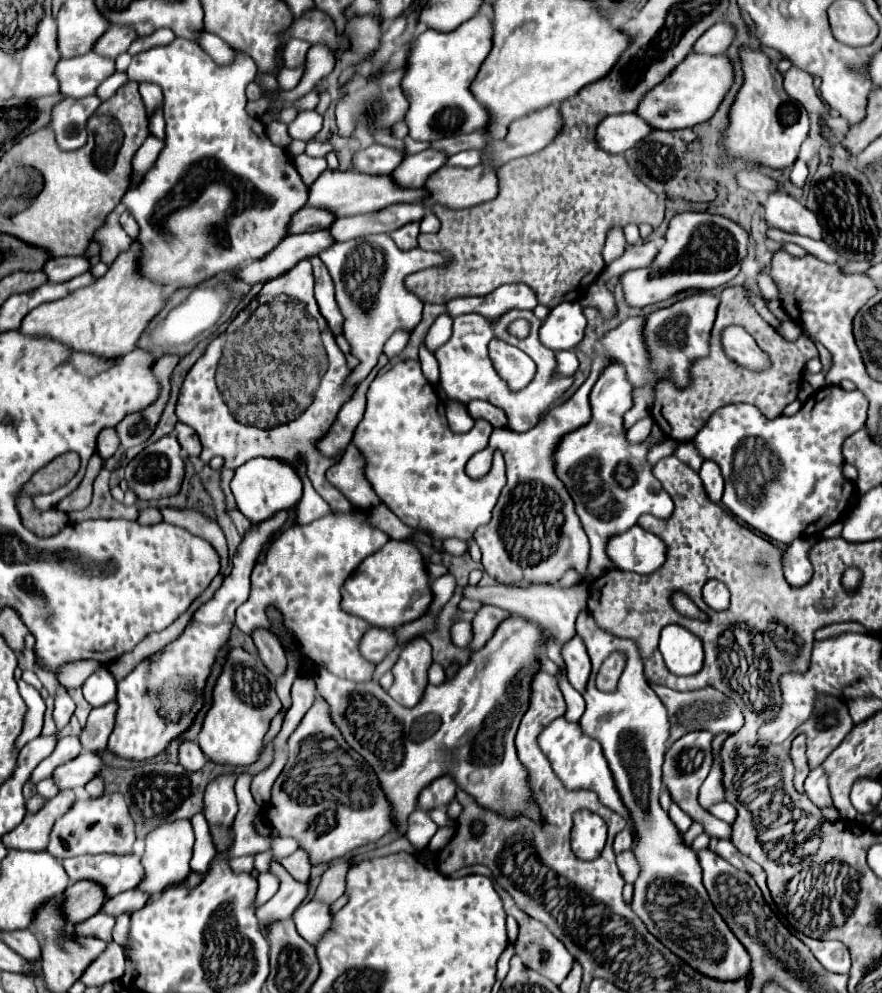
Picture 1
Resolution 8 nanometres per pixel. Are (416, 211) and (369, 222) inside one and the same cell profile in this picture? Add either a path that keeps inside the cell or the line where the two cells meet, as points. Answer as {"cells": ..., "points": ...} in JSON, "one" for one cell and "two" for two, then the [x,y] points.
{"cells":"one","points":[[386,213]]}

